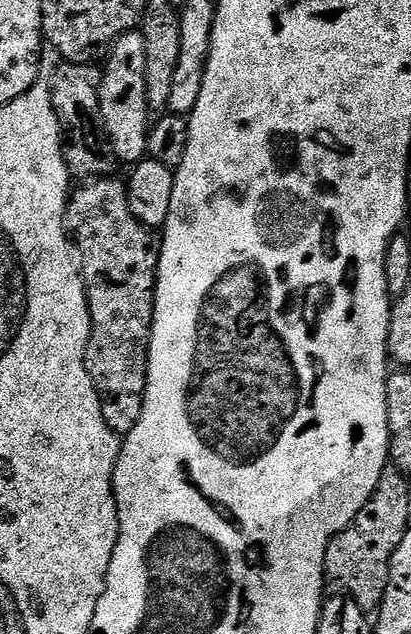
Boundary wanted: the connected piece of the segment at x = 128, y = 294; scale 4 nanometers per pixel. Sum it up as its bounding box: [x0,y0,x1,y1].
[66,176,162,439]

